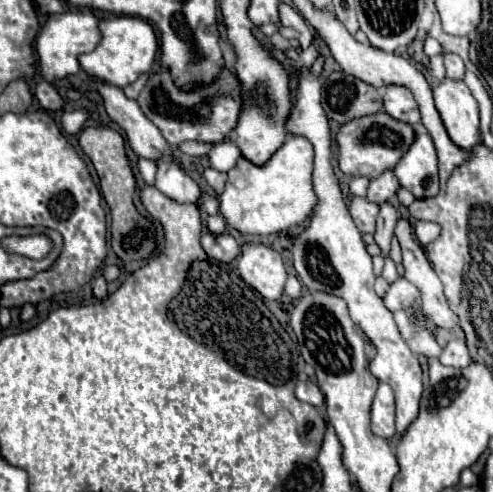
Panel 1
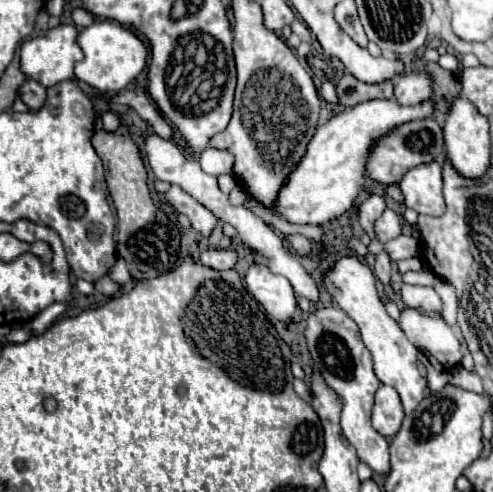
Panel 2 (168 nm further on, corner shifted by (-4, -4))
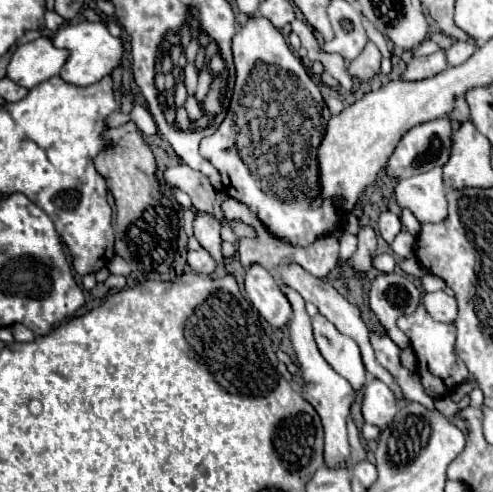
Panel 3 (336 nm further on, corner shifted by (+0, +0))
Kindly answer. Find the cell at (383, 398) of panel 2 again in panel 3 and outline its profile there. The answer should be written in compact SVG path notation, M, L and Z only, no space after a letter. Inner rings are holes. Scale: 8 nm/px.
M368 379L362 389L362 417L366 423L386 427L398 413L398 401L390 387L378 379Z

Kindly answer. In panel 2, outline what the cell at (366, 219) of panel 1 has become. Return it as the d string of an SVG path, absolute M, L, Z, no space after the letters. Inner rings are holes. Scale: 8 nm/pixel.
M386 209L382 213L382 217L378 221L374 221L374 233L376 233L378 241L390 241L390 239L398 237L400 231L402 231L400 217L392 209Z

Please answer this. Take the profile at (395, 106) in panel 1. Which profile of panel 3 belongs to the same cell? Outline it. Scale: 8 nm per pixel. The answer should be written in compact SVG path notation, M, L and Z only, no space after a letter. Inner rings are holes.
M438 49L438 51L432 53L432 55L412 59L412 61L406 65L406 71L404 71L402 77L408 79L408 81L420 81L420 79L432 77L432 75L444 71L446 67L448 67L446 51L444 51L444 49Z

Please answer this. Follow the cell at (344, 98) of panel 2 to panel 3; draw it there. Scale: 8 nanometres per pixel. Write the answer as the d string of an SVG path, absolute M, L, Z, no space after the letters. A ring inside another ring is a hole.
M368 41L364 51L350 63L348 73L354 77L360 77L360 79L372 79L380 71L380 59L382 59L382 55L380 55L378 47L372 41Z

